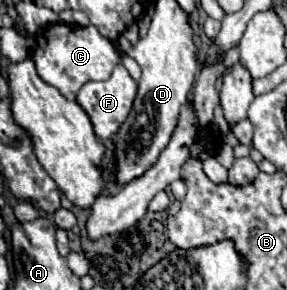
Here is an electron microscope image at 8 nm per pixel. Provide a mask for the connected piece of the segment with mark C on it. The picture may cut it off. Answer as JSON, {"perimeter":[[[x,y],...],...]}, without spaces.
{"perimeter":[[[64,22],[52,24],[38,32],[32,60],[36,64],[38,76],[60,90],[62,96],[68,100],[74,100],[78,90],[92,80],[108,80],[112,76],[112,70],[122,58],[118,56],[114,44],[102,36],[94,26],[70,26]]]}

